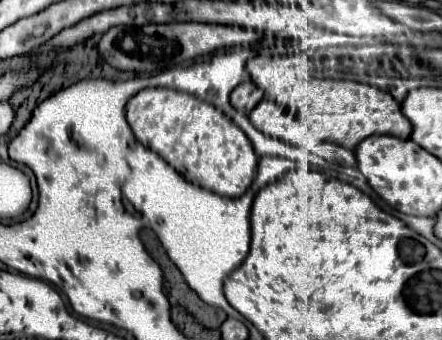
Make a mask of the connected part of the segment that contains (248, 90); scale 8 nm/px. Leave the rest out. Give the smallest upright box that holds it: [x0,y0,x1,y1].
[231,81,263,113]

